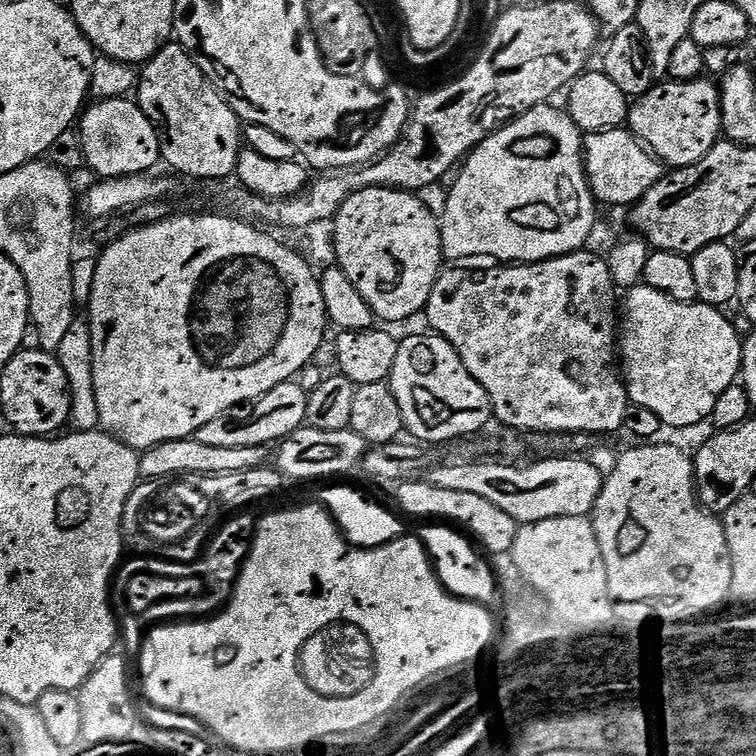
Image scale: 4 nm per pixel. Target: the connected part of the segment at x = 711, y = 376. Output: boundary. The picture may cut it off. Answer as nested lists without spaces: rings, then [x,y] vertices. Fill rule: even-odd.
[[[641,286],[631,289],[627,293],[628,301],[623,301],[622,304],[622,327],[618,332],[618,352],[622,357],[622,375],[628,386],[628,399],[633,404],[638,406],[646,406],[646,410],[654,410],[654,414],[658,414],[661,425],[672,428],[692,428],[695,424],[700,424],[711,417],[712,411],[715,408],[715,403],[718,402],[719,396],[728,387],[737,383],[738,377],[742,372],[742,361],[744,359],[744,345],[742,336],[736,333],[736,328],[723,316],[719,307],[712,307],[708,304],[697,302],[694,304],[683,304],[677,300],[672,300],[666,294],[662,294],[658,290]]]

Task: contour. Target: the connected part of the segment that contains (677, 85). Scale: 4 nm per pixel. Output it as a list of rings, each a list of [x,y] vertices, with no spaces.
[[[708,78],[669,79],[667,82],[653,83],[649,91],[629,107],[627,127],[669,169],[694,166],[694,162],[712,153],[715,144],[721,143],[723,114],[720,89]]]

